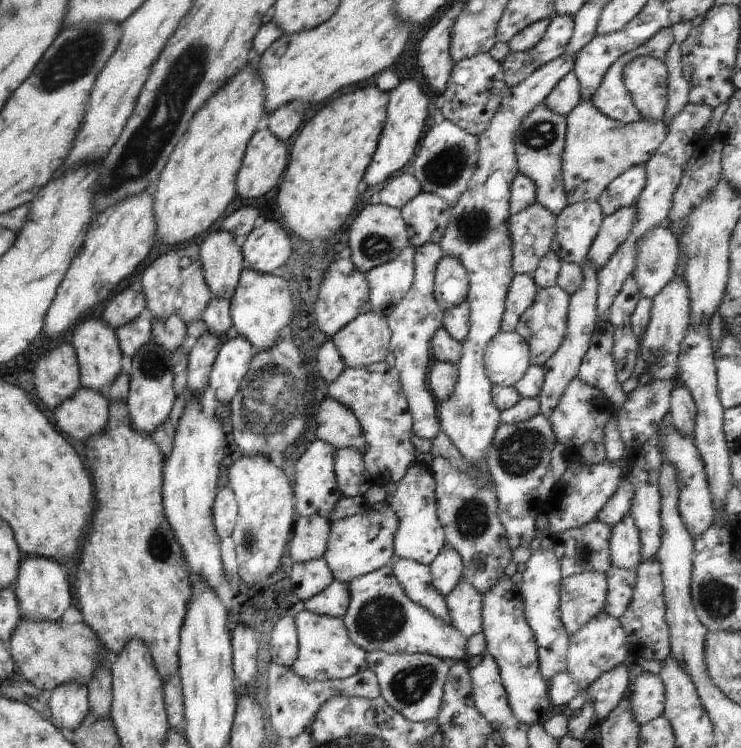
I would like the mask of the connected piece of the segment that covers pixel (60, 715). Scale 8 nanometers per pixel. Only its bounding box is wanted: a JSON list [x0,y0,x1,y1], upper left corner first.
[44,682,90,731]

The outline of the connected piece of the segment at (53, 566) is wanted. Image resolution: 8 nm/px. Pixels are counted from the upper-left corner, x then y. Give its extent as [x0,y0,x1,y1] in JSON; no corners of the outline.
[11,554,74,622]

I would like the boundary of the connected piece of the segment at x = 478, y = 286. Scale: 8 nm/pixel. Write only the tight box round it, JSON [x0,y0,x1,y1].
[437,54,574,464]

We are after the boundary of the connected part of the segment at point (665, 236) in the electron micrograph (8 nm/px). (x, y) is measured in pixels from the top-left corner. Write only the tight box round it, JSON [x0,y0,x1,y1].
[634,224,680,299]

